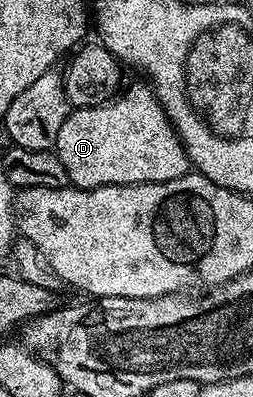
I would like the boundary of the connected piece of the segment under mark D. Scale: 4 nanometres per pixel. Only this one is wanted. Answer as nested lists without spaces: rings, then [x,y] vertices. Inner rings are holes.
[[[140,82],[133,83],[127,91],[124,89],[102,106],[72,109],[65,124],[61,124],[54,152],[61,164],[65,164],[67,181],[72,187],[92,190],[98,186],[168,182],[188,173],[187,150],[179,133],[167,119],[155,91],[150,85]]]

